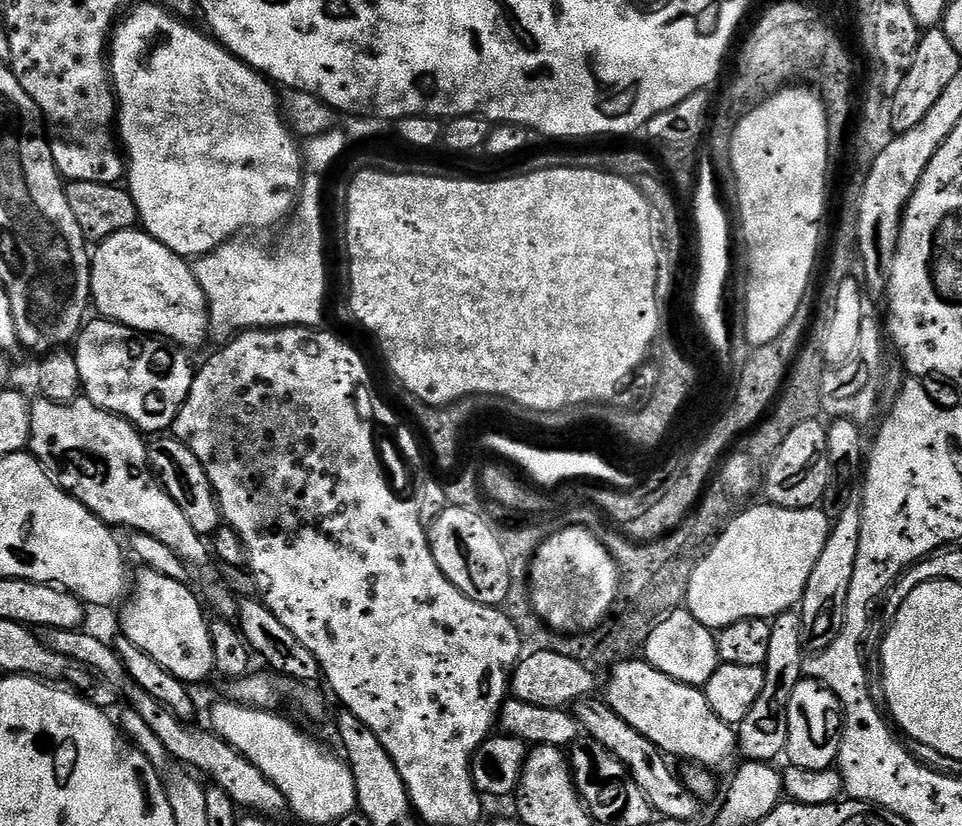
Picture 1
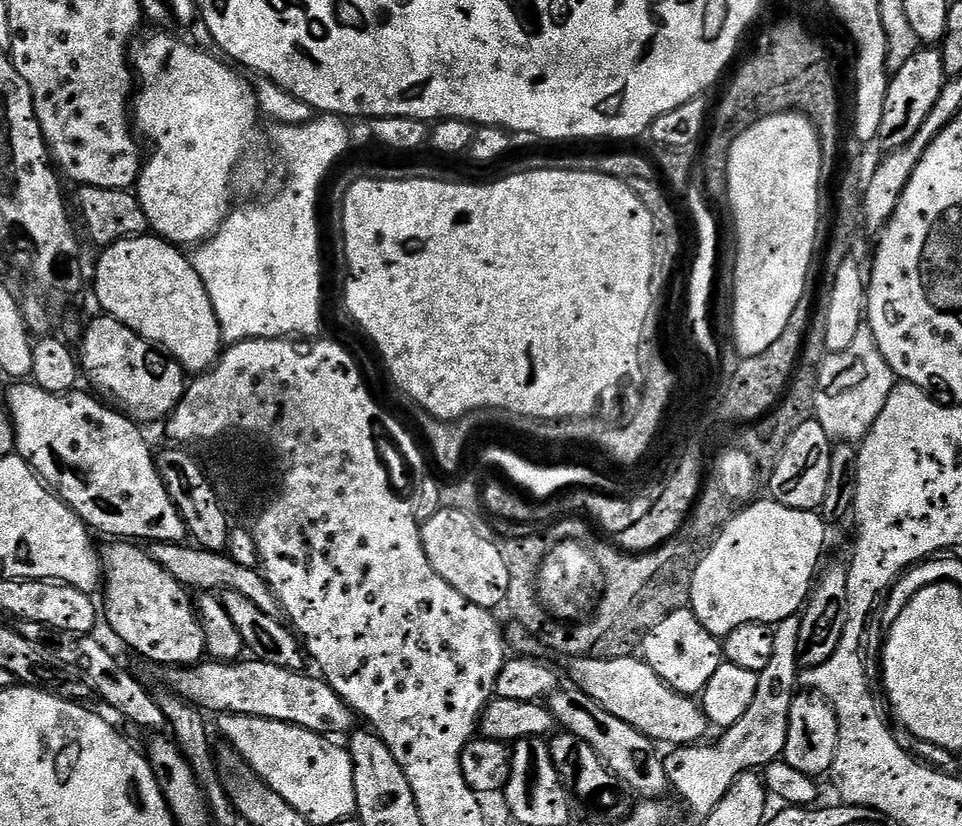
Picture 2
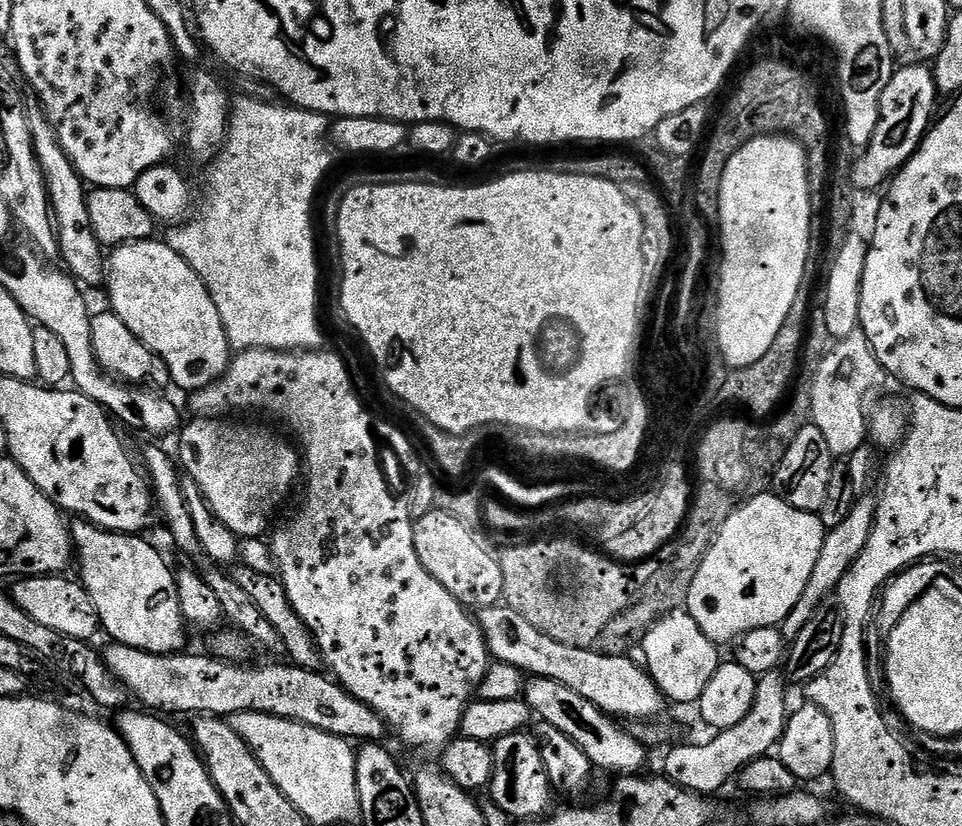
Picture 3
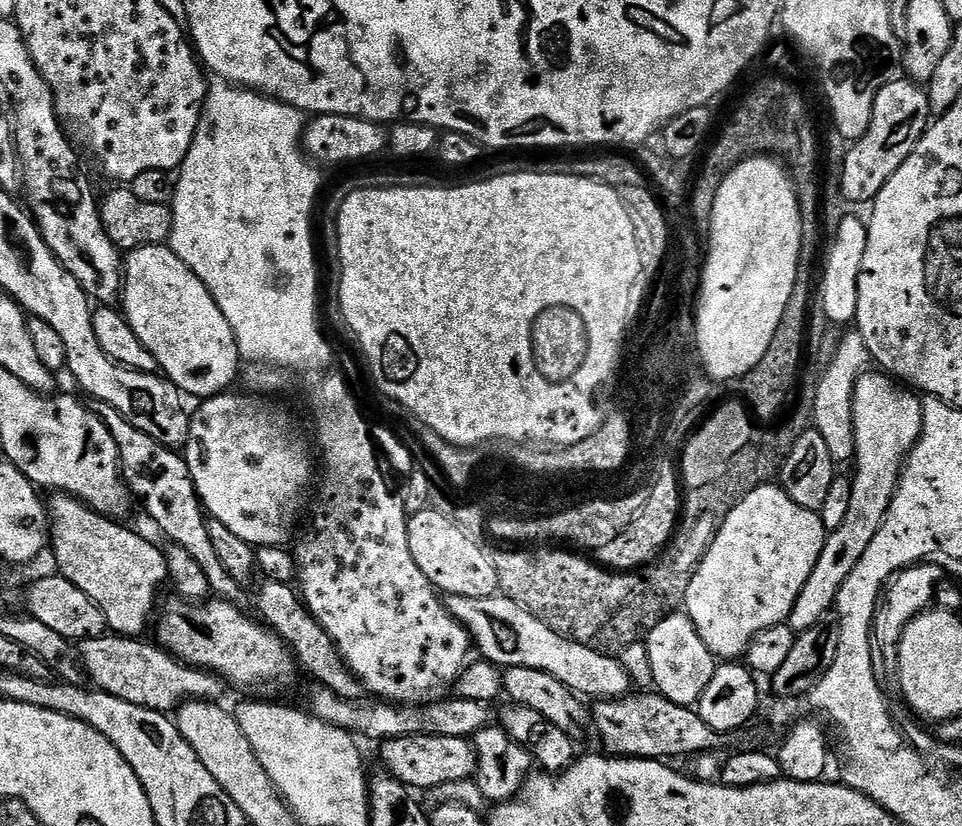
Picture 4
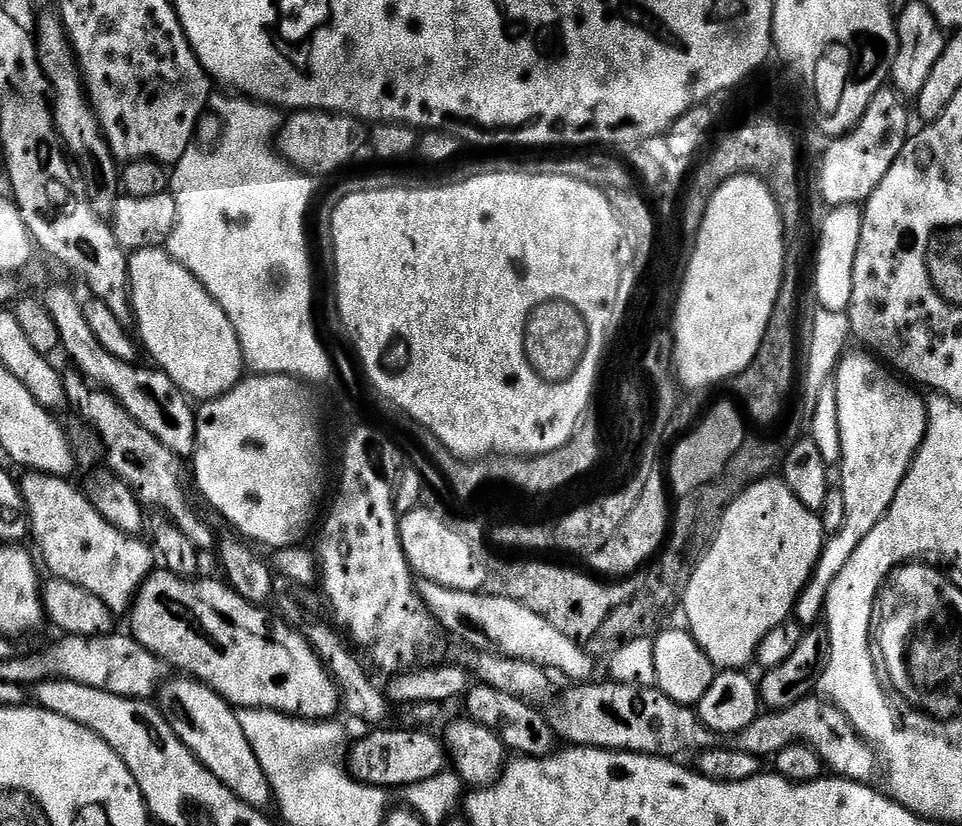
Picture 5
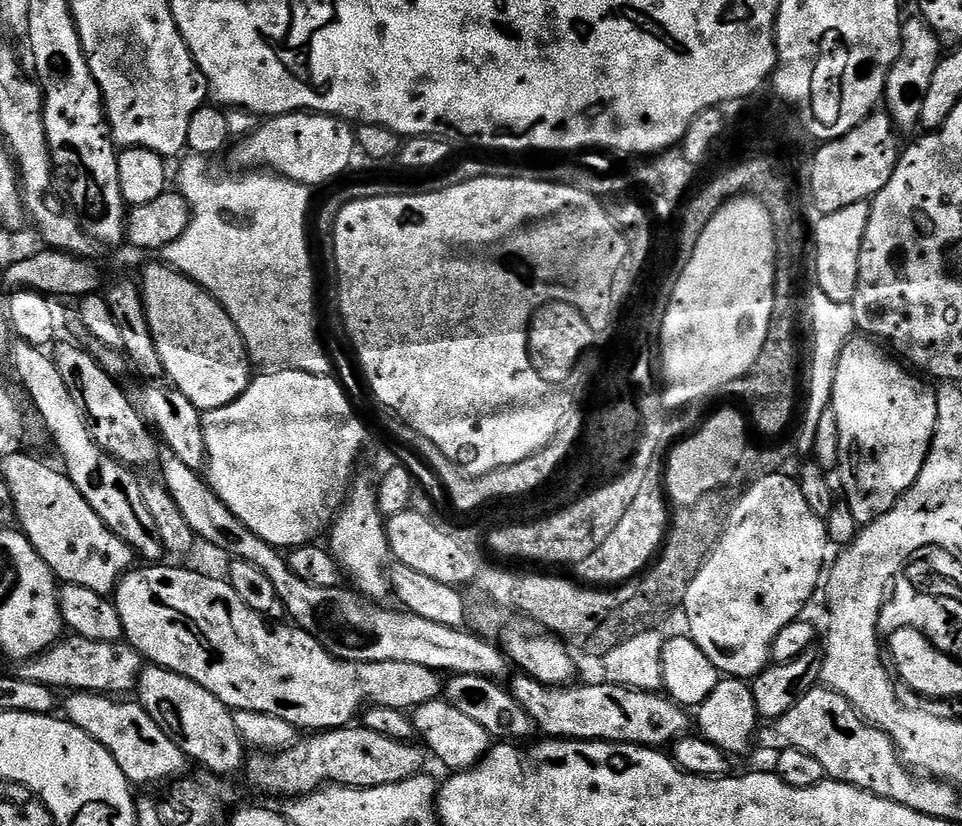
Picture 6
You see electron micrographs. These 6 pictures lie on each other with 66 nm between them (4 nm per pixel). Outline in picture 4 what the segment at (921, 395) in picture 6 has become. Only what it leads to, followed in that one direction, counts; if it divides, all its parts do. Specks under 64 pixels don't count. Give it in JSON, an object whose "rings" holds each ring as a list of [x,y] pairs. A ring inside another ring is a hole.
{"rings":[[[863,371],[853,390],[856,473],[851,473],[850,476],[850,507],[846,510],[846,519],[842,526],[825,535],[822,554],[818,554],[818,562],[810,578],[806,578],[806,586],[802,586],[790,610],[786,623],[797,634],[810,630],[835,609],[836,599],[846,578],[850,578],[854,566],[858,566],[862,554],[866,554],[866,546],[874,542],[874,534],[878,534],[878,530],[884,525],[902,469],[912,455],[912,447],[920,441],[920,431],[924,429],[924,406],[921,397],[915,391],[901,386],[883,371],[872,371]]]}

